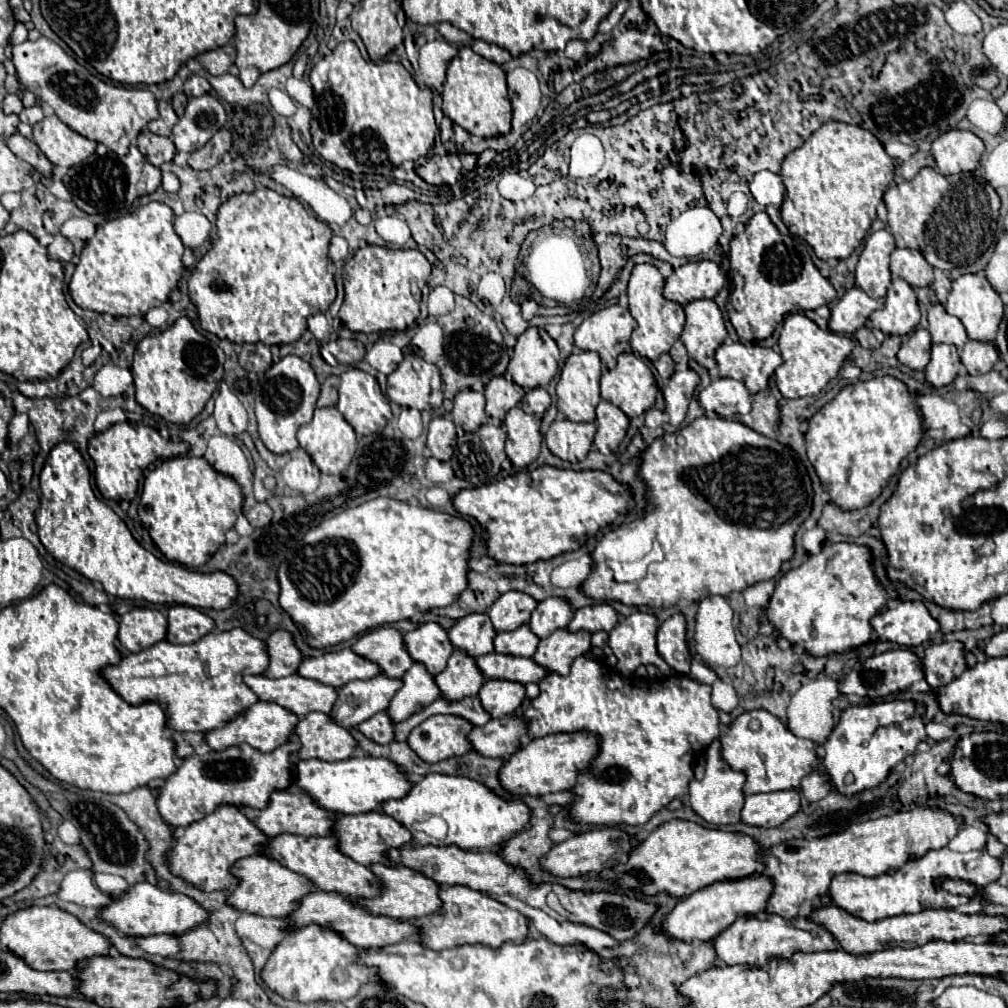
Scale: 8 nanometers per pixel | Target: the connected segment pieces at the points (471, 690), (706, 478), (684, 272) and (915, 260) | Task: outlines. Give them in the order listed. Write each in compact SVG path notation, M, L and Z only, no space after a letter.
M453 650L447 668L435 676L439 690L447 700L461 700L465 696L475 696L485 682L477 660L463 650Z
M701 416L697 418L695 422L691 422L687 428L683 428L683 438L687 440L685 446L679 446L675 442L675 434L669 434L669 436L661 436L657 438L645 452L643 452L643 464L639 468L639 474L641 478L647 482L649 490L651 490L651 510L643 516L643 518L637 518L629 524L623 524L611 532L607 532L597 548L593 550L593 560L595 560L595 566L593 566L593 572L591 576L581 584L583 592L595 600L603 600L603 602L611 602L611 600L617 600L617 602L623 602L627 606L651 606L651 608L669 608L669 606L675 606L679 600L701 600L701 598L707 598L707 596L713 596L713 594L719 594L719 596L727 596L731 592L737 592L737 590L745 590L757 582L763 582L763 580L771 580L779 574L783 562L791 560L795 556L795 534L799 530L799 526L809 518L811 514L811 508L813 508L813 484L811 484L811 476L805 468L805 464L801 462L799 454L791 448L791 446L785 446L773 438L767 438L759 432L755 432L753 428L737 422L737 420L725 420L725 418L707 418L707 416Z
M713 260L685 262L665 280L663 296L685 306L699 298L715 298L723 284L725 274Z
M895 248L891 252L891 272L911 286L929 286L933 282L933 268L919 250Z

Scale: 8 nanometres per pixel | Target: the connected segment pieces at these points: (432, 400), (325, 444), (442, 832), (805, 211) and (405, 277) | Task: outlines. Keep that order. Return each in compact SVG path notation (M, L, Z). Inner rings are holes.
M405 356L387 380L391 402L417 410L435 410L443 404L441 374L435 364L419 356Z
M317 408L313 420L307 426L301 426L297 432L299 446L311 454L311 460L319 466L323 474L341 474L351 464L355 450L357 450L357 438L353 426L339 414L337 408Z
M427 774L421 782L417 782L411 788L411 794L407 794L407 798L387 800L381 808L385 814L401 822L411 832L413 840L421 846L455 844L465 850L483 850L499 846L509 838L521 834L523 830L531 828L531 810L525 802L505 800L481 782L475 782L471 778L445 774ZM433 814L439 814L441 818L433 817Z
M835 120L825 122L781 164L787 188L781 218L793 236L803 238L815 250L817 258L847 258L865 238L893 174L895 160L869 130Z
M367 244L359 248L343 268L345 300L339 318L353 332L405 330L420 315L422 293L417 282L427 282L429 274L431 264L419 250L393 250Z

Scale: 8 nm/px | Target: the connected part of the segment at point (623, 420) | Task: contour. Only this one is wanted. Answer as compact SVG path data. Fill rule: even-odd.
M601 400L596 408L597 434L595 434L595 448L601 454L611 454L617 450L621 440L627 434L629 418L611 402Z

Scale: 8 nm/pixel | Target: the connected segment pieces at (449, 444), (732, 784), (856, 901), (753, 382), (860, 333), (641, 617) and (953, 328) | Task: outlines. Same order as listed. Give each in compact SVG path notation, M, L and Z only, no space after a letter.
M437 416L429 424L429 434L427 434L427 448L433 458L437 460L449 460L453 454L457 442L455 434L455 424L447 416Z
M713 740L705 754L707 754L705 776L703 776L701 782L697 782L697 780L691 782L691 786L689 786L689 804L709 824L717 824L717 826L737 824L741 820L741 810L743 810L743 804L745 804L745 794L743 794L745 774L737 772L737 770L731 770L727 766L727 762L723 762L721 740Z
M949 848L941 850L929 850L921 858L909 858L905 866L893 872L885 872L881 876L865 878L859 874L839 874L833 878L829 886L829 894L837 906L843 910L855 914L863 920L881 920L887 916L899 916L899 914L913 914L927 908L953 908L961 904L969 904L973 898L969 896L957 896L947 892L939 886L941 878L951 880L963 880L969 884L975 884L977 888L985 888L991 882L997 882L1001 878L1001 860L993 858L987 848L959 854Z
M725 342L717 348L719 376L741 380L751 394L767 388L769 376L783 362L771 348L761 348L759 344Z
M859 328L857 332L855 332L855 336L857 336L857 340L859 340L859 344L863 346L863 348L868 349L876 349L882 345L886 336L878 329L869 330L869 328Z
M635 612L627 618L621 618L619 624L609 632L609 646L617 656L617 670L623 676L629 676L641 664L653 664L661 674L675 674L667 662L657 652L657 628L659 620L649 612Z
M933 304L929 308L929 332L937 344L943 342L963 348L963 344L969 340L963 322L957 316L949 314L943 304Z

